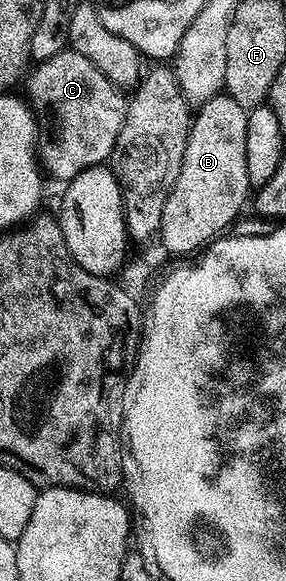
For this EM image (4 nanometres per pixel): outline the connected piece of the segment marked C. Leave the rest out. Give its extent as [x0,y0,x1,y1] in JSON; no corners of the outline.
[26,49,128,181]

